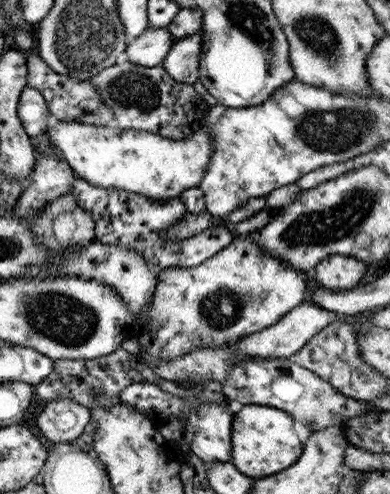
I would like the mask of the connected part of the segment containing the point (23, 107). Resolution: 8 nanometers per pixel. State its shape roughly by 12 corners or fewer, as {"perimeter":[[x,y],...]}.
{"perimeter":[[24,86],[16,115],[29,137],[45,133],[44,98]]}

